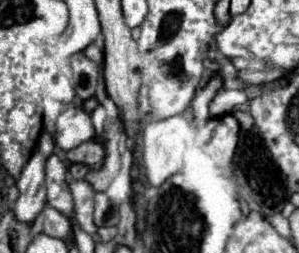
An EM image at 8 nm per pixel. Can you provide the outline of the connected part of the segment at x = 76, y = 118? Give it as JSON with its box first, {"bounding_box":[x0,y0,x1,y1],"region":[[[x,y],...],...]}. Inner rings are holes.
{"bounding_box":[55,107,95,151],"region":[[[69,107],[65,109],[55,125],[55,145],[69,151],[89,139],[93,139],[95,131],[93,131],[93,123],[91,123],[91,115],[85,113],[79,107]]]}

